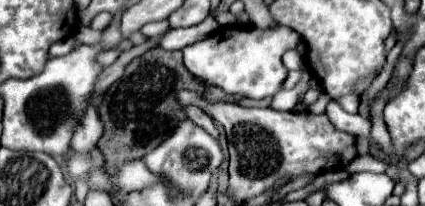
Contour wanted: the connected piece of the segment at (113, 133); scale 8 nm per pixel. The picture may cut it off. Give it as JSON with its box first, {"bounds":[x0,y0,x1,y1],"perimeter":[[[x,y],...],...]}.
{"bounds":[98,46,240,168],"perimeter":[[[160,46],[148,50],[146,54],[134,58],[126,66],[124,76],[108,88],[98,110],[100,122],[104,126],[104,134],[98,140],[98,148],[106,156],[106,164],[110,168],[116,168],[126,158],[142,158],[144,154],[154,150],[160,142],[164,142],[164,138],[168,138],[176,122],[186,118],[182,106],[174,98],[176,88],[198,90],[200,94],[206,94],[206,98],[212,100],[224,100],[224,102],[240,100],[240,96],[228,96],[216,86],[204,88],[202,84],[198,84],[196,78],[184,68],[180,52],[168,52],[162,50]]]}

